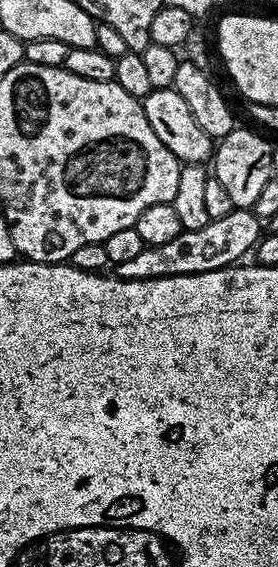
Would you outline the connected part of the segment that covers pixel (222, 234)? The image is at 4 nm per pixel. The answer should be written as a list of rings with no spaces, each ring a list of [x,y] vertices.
[[[234,209],[226,213],[226,217],[209,219],[208,224],[197,231],[178,233],[174,241],[166,241],[166,245],[144,247],[142,253],[134,257],[134,261],[122,261],[115,264],[114,274],[118,279],[130,281],[146,281],[162,277],[178,277],[194,273],[210,273],[223,267],[239,264],[243,255],[251,256],[257,243],[262,238],[262,221],[250,209]]]

